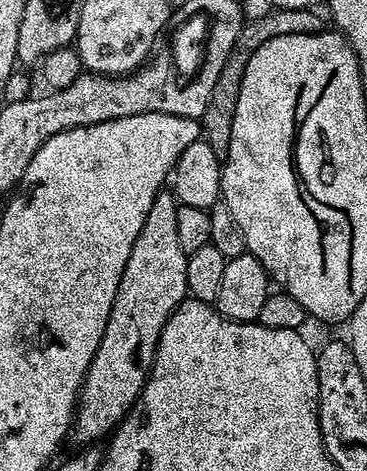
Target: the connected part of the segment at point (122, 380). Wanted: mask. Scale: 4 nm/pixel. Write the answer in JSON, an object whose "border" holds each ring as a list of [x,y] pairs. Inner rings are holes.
{"border":[[[164,190],[157,194],[153,206],[149,206],[149,214],[145,214],[145,226],[141,226],[141,234],[137,234],[133,254],[129,254],[129,262],[125,262],[125,274],[121,274],[121,282],[113,298],[113,310],[109,310],[109,322],[105,326],[105,334],[101,334],[97,354],[93,354],[93,362],[79,388],[79,403],[73,421],[73,440],[75,436],[79,446],[91,446],[99,442],[95,440],[101,442],[110,437],[111,433],[119,427],[124,416],[138,404],[147,377],[151,375],[161,330],[165,322],[169,322],[173,310],[179,303],[188,299],[185,278],[188,253],[181,250],[181,241],[177,235],[179,206],[180,203],[175,199],[174,191]]]}

